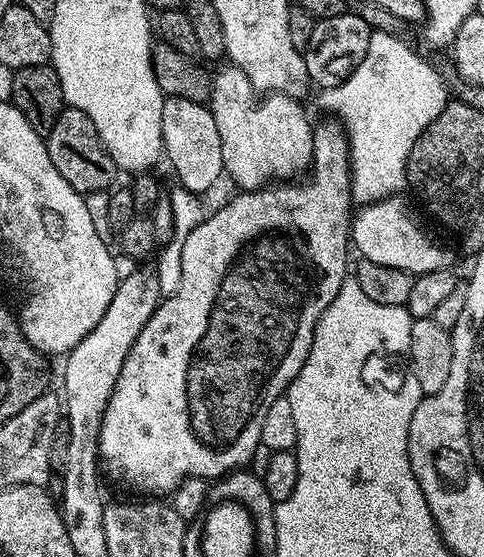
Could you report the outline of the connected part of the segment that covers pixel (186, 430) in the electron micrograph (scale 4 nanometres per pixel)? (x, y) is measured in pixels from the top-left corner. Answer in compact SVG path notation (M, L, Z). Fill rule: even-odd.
M327 117L327 120L325 120L324 123L316 122L312 130L312 135L313 149L315 152L311 155L310 168L302 181L279 181L274 185L261 187L258 191L240 190L238 193L235 193L239 195L233 196L224 207L217 208L212 215L210 212L210 214L200 221L197 225L197 229L195 229L189 237L185 237L183 248L181 249L181 281L177 285L177 289L174 293L166 296L166 298L160 302L158 309L153 313L153 317L149 317L145 329L141 329L141 333L137 337L133 349L129 349L129 357L125 357L125 365L121 365L121 373L117 377L117 385L109 397L109 405L103 414L101 433L99 434L99 466L102 474L106 476L106 478L108 475L113 482L120 483L121 486L128 487L131 491L140 491L140 493L143 494L140 496L143 497L167 497L189 478L194 477L204 481L215 481L224 475L231 474L236 468L246 468L248 466L247 462L254 457L255 450L260 450L261 444L259 438L261 437L261 421L265 421L265 412L268 411L269 405L273 405L278 399L284 398L285 392L291 382L293 382L294 378L301 373L301 369L305 365L305 357L309 357L309 349L313 345L313 333L315 332L317 321L321 317L321 313L325 313L325 309L329 309L329 301L333 301L333 297L337 297L337 289L341 289L341 285L349 277L349 263L347 267L347 247L349 251L351 225L353 222L353 200L351 197L351 145L347 141L347 133L343 130L342 123L331 117Z

